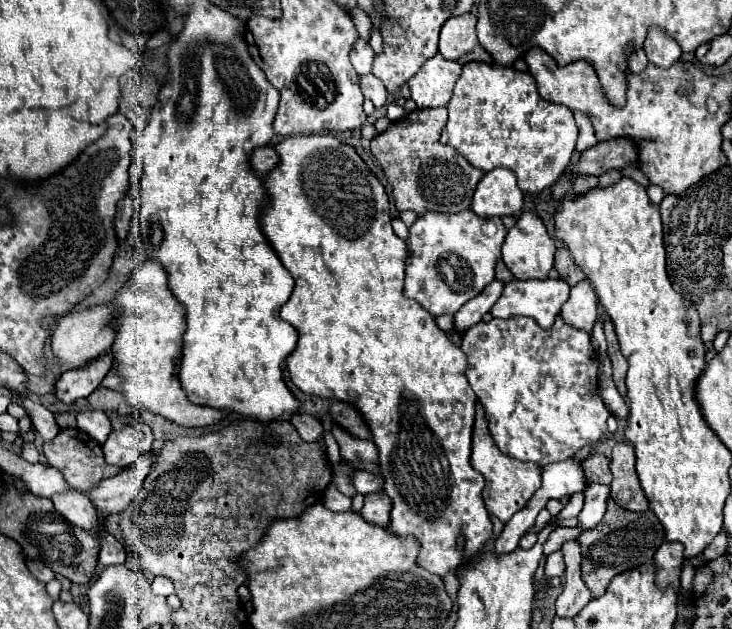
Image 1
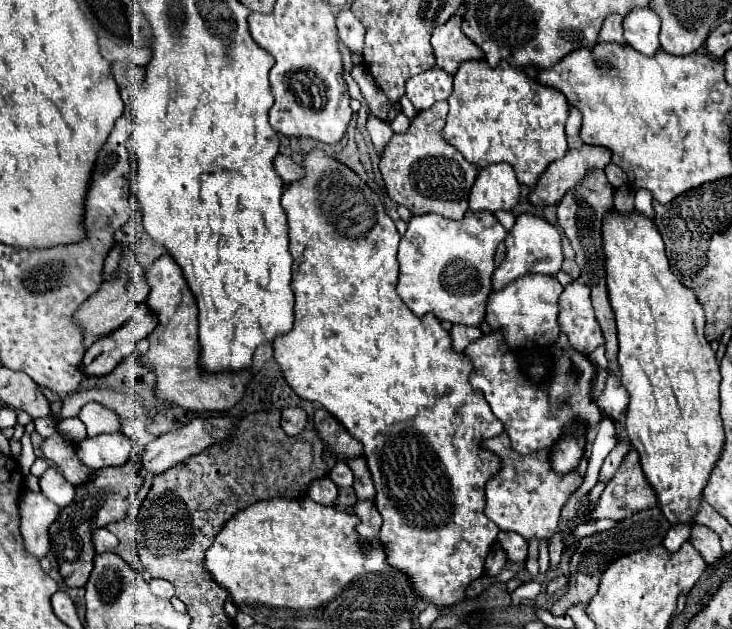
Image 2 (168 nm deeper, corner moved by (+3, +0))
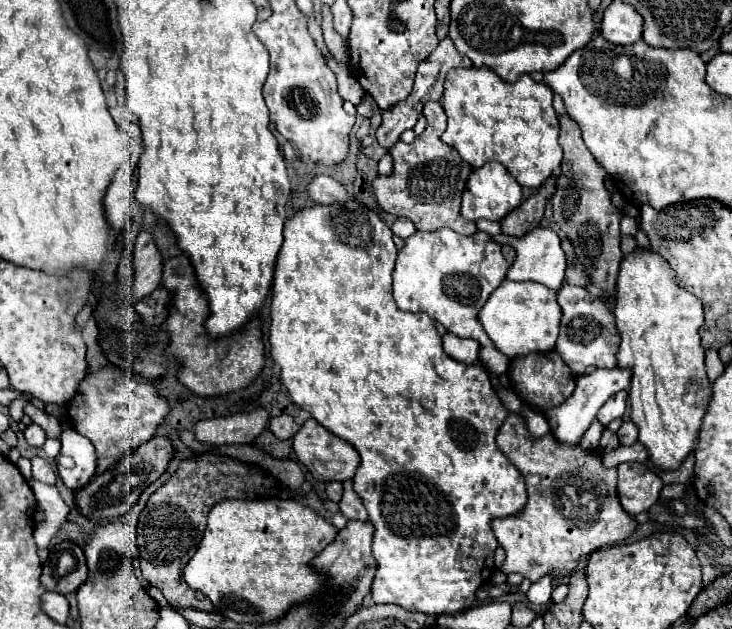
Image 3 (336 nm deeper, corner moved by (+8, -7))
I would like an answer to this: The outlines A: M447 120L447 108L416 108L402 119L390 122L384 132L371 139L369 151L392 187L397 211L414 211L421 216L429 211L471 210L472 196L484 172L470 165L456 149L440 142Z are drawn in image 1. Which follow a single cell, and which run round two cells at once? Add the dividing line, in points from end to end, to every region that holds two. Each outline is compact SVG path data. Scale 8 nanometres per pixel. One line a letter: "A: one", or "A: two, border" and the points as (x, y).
A: one

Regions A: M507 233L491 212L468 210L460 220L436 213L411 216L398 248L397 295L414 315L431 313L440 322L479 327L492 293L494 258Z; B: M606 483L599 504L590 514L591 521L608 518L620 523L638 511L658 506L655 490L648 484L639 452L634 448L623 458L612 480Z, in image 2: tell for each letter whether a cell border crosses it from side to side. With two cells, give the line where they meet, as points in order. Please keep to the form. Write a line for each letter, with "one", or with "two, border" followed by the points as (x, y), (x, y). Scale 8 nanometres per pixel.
A: one
B: one

